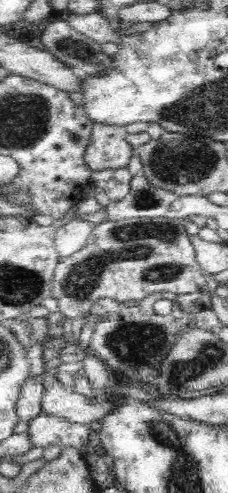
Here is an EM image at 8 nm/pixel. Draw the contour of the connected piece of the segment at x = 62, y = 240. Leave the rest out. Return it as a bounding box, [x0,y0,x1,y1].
[53,220,94,261]

